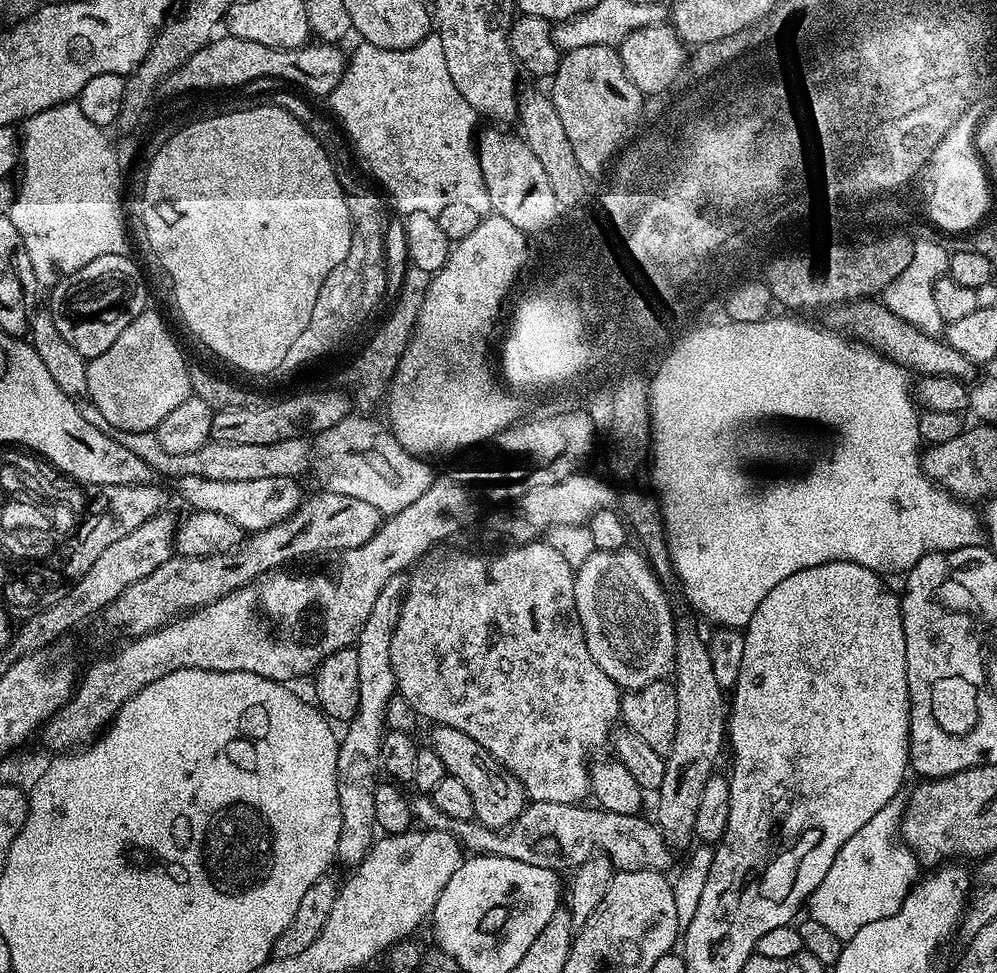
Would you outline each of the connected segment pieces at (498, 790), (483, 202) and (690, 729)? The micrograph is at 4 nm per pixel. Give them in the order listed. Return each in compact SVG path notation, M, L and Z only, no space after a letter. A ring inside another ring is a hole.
M437 724L431 730L430 747L436 751L438 758L442 758L448 775L466 785L470 799L474 802L475 819L488 828L498 829L507 828L517 820L526 807L526 793L518 778L514 778L510 770L506 770L487 750L478 746L470 734L462 734L462 730L454 730L454 726L445 724Z
M430 34L422 42L418 42L412 48L403 48L402 50L390 50L389 48L376 47L368 41L358 44L358 48L349 55L343 77L339 80L338 86L335 87L328 97L328 103L333 112L338 116L337 121L341 124L357 159L366 164L373 176L386 188L387 192L392 195L392 200L396 203L396 208L400 214L409 216L415 212L430 214L439 217L440 212L447 208L456 208L461 204L464 208L469 208L472 212L477 212L477 217L483 218L492 212L492 203L490 194L486 190L486 182L482 178L480 169L480 154L478 151L478 113L462 98L458 86L454 86L454 78L450 78L450 70L446 66L446 54L442 50L442 42L439 35Z
M683 622L676 627L672 678L678 694L678 729L675 730L674 744L665 757L664 777L656 791L658 806L654 818L669 848L679 852L693 845L694 818L702 790L713 775L714 762L726 744L728 713L726 696L714 676L707 643L692 625Z

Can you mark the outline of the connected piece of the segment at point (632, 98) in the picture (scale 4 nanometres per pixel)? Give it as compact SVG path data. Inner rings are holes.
M578 46L578 50L564 52L550 84L552 104L562 118L578 166L585 177L592 178L613 163L614 157L636 132L645 97L638 86L630 82L619 51L607 46Z

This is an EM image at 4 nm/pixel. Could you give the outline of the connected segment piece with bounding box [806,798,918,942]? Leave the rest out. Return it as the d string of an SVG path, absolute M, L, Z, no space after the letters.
M897 798L882 806L882 810L838 850L830 870L826 870L826 878L818 882L806 901L806 908L812 911L809 912L811 919L822 922L822 926L838 934L840 940L847 942L862 926L895 914L917 883L916 855L905 841L903 844L896 837L902 829L904 805L905 801Z

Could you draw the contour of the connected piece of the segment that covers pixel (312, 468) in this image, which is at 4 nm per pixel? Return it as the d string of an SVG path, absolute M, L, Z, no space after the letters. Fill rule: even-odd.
M91 402L81 403L79 410L90 426L97 427L108 437L114 437L120 446L125 446L142 458L155 473L160 472L173 480L200 477L214 481L254 481L286 476L298 478L309 471L322 476L321 487L325 491L361 499L374 506L382 516L389 516L422 498L436 477L425 459L405 451L385 425L382 427L362 414L350 414L342 422L324 431L298 434L292 439L283 439L282 442L266 446L211 441L203 443L190 454L171 454L158 442L155 431L122 431L110 426L110 422L102 417L101 411Z

